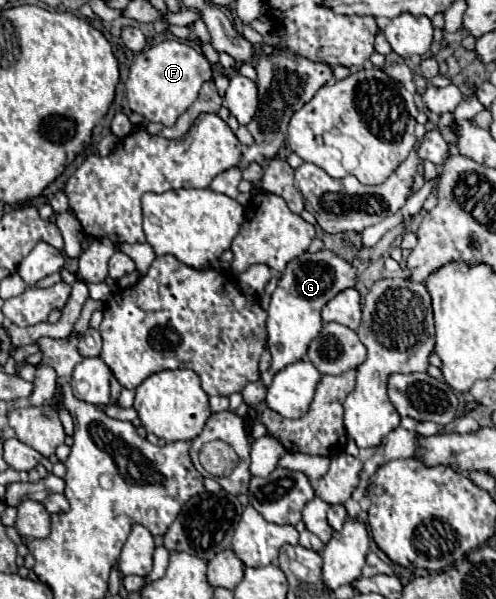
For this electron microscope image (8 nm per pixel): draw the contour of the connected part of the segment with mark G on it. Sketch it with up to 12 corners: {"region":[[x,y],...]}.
{"region":[[328,249],[286,265],[268,307],[272,353],[262,383],[300,361],[322,307],[356,287],[356,267]]}

